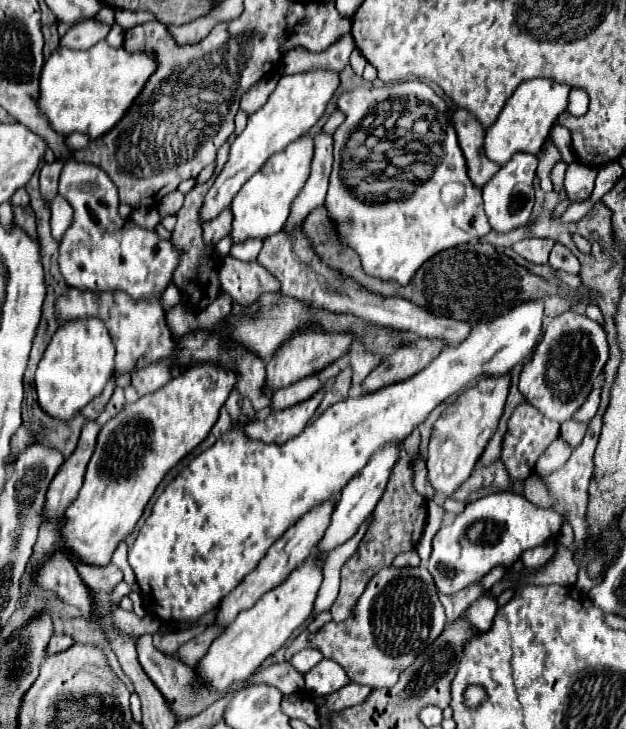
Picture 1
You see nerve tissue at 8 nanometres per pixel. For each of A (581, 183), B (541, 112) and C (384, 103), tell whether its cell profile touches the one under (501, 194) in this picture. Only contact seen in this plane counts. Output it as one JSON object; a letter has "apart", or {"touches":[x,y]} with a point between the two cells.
{"A":"apart","B":{"touches":[518,152]},"C":{"touches":[484,210]}}

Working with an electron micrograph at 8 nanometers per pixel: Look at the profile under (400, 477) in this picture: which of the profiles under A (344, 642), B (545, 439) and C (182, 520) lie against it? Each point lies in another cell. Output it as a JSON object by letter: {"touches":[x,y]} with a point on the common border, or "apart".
{"A":{"touches":[360,594]},"B":"apart","C":{"touches":[407,435]}}

